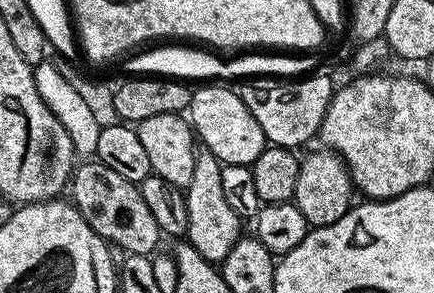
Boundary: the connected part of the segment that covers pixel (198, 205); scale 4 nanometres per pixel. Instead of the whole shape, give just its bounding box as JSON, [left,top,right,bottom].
[185,147,243,263]

